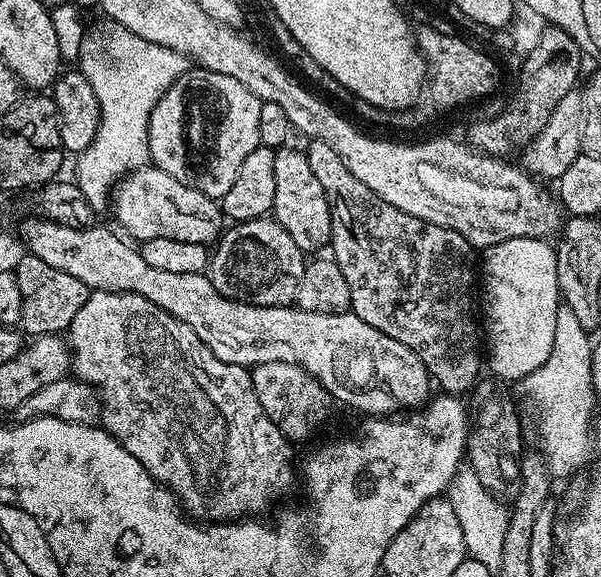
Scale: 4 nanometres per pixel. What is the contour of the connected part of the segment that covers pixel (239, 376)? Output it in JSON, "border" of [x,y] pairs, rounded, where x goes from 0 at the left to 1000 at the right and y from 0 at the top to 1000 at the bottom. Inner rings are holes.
{"border":[[[156,503],[148,508],[143,527],[130,534],[130,548],[113,563],[110,574],[110,591],[120,610],[118,646],[136,662],[151,662],[163,672],[166,685],[166,723],[165,737],[180,750],[188,752],[195,763],[250,818],[253,830],[268,842],[280,844],[286,858],[300,872],[300,882],[321,901],[331,901],[341,908],[348,905],[383,905],[388,901],[404,901],[414,894],[433,894],[444,877],[453,877],[471,856],[479,856],[486,849],[486,841],[496,835],[496,808],[486,802],[488,768],[466,747],[436,714],[436,700],[429,700],[429,686],[423,679],[423,666],[414,636],[396,631],[376,631],[323,582],[323,568],[316,562],[303,562],[283,541],[263,534],[263,527],[250,527],[228,510],[205,510],[203,506],[186,506],[183,503]]]}

